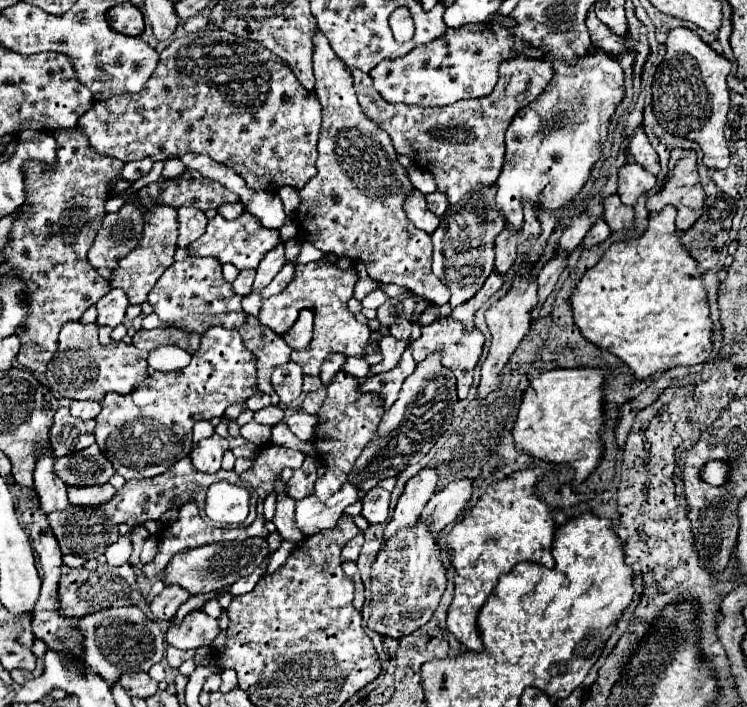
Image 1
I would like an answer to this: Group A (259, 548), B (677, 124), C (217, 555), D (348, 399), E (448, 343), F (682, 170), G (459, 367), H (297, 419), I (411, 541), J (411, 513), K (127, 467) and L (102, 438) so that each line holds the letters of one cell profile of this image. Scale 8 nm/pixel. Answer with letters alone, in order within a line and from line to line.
A C
B
D
E G
F
H
I
J
K L

